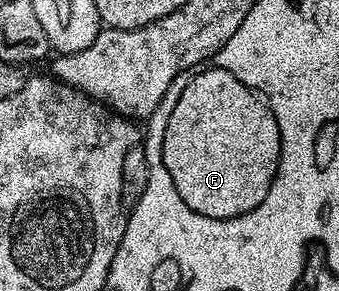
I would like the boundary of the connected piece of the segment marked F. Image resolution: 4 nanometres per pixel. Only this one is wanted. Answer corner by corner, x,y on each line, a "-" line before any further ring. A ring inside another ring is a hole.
205,67
194,72
188,78
190,81
186,80
181,86
179,103
175,103
175,111
171,111
171,119
167,119
167,131
163,135
163,167
167,167
167,175
171,175
171,183
175,183
175,191
179,191
183,203
187,203
187,207
191,207
191,211
195,211
199,215
207,215
207,219
212,221
227,221
230,217
250,213
252,209
259,207
259,203
263,203
263,199
267,199
267,191
271,191
271,183
275,179
281,158
281,132
279,123
273,112
269,110
268,104
254,90
248,89
243,82
235,79
235,75
231,75
231,71
220,67
209,68

